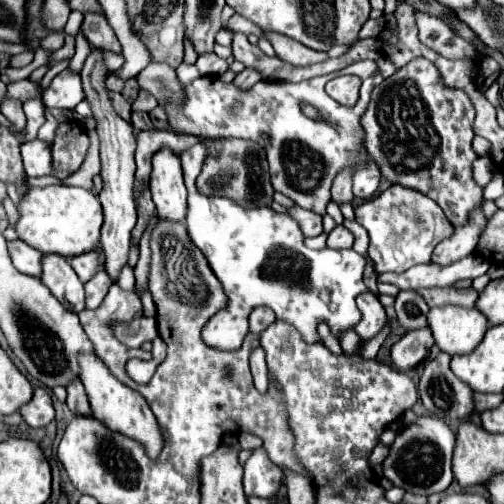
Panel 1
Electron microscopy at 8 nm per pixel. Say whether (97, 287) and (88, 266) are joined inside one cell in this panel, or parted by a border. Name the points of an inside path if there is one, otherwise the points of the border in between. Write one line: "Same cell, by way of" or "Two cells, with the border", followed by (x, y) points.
Two cells, with the border (84, 283), (87, 283), (89, 282), (89, 280), (92, 280), (99, 273), (100, 268)

